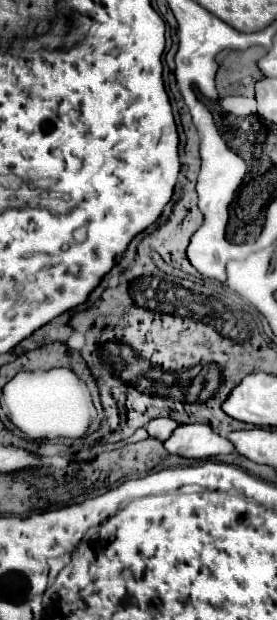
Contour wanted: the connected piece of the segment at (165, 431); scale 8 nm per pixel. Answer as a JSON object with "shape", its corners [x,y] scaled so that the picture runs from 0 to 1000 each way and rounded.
{"shape":[[[560,674],[531,684],[531,697],[545,706],[567,706],[567,710],[603,710],[617,703],[617,694],[632,694],[639,681],[617,677],[617,674]]]}

